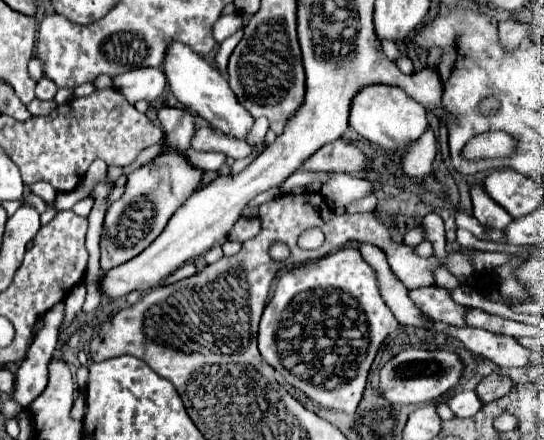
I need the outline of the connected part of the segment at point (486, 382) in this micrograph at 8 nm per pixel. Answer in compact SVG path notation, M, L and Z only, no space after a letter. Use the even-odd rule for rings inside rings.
M496 373L484 377L476 385L476 393L478 393L478 399L482 399L482 403L492 403L508 395L510 391L512 391L512 379L506 375L496 375Z

